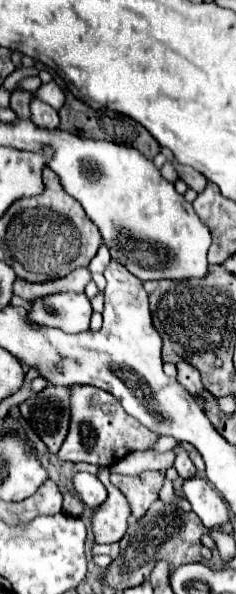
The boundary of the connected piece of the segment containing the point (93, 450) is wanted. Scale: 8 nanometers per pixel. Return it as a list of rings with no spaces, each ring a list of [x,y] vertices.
[[[71,386],[71,422],[67,438],[59,450],[61,460],[69,462],[89,462],[95,466],[111,466],[117,460],[121,460],[125,454],[135,450],[147,450],[157,436],[139,424],[133,416],[129,416],[119,400],[111,396],[105,390],[99,390],[95,386]]]

